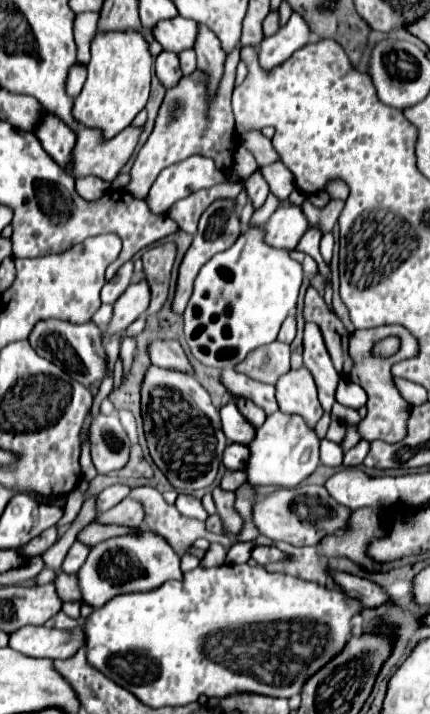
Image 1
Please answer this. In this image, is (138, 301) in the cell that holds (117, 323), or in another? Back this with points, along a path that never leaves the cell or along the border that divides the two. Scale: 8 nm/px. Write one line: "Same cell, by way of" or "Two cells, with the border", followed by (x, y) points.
Same cell, by way of (127, 319)

